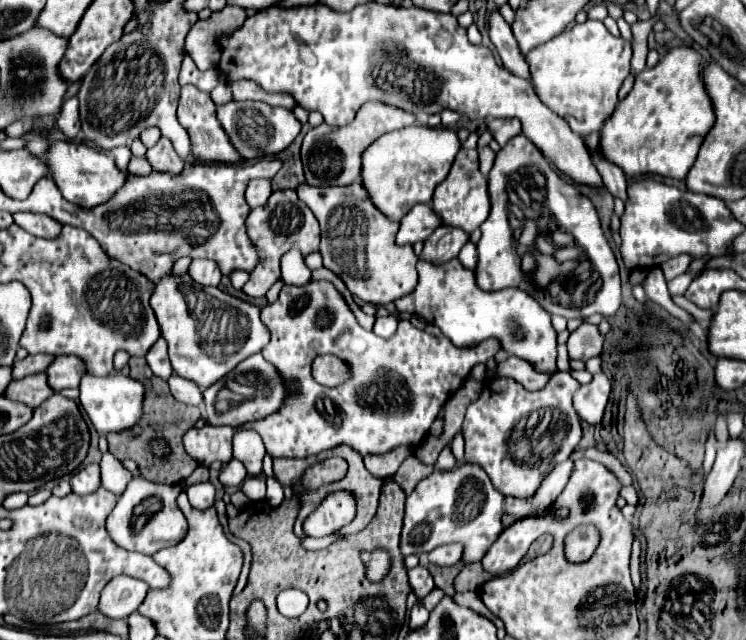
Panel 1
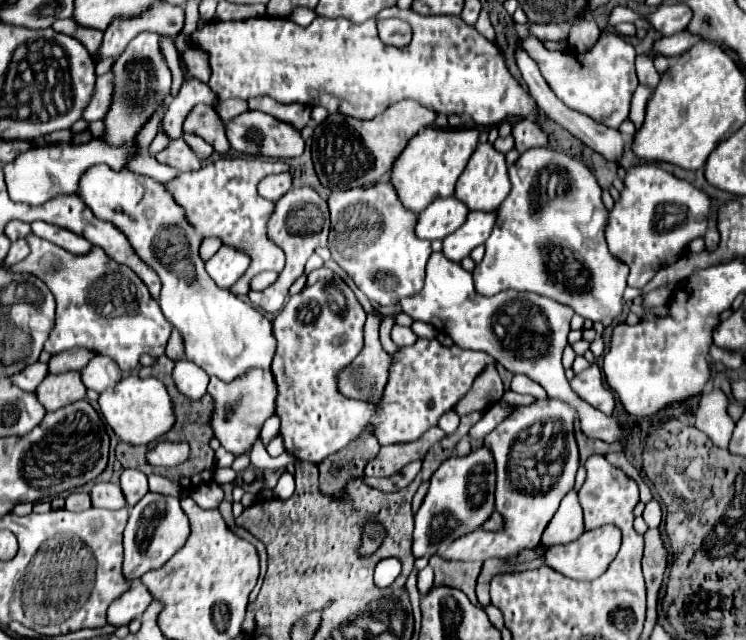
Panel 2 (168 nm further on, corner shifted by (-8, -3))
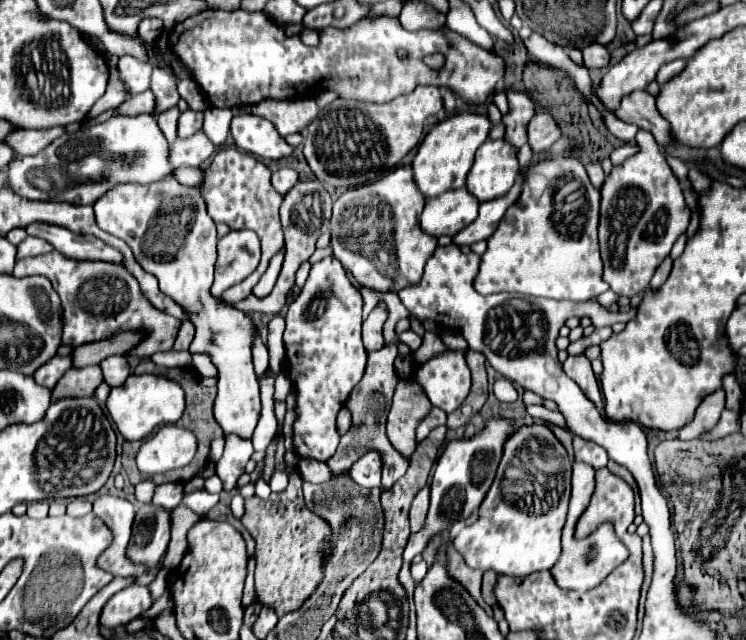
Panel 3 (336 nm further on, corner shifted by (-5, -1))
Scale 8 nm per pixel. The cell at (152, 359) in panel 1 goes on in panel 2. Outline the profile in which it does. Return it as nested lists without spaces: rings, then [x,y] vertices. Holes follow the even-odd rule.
[[[173,331],[173,333],[171,333],[171,339],[169,339],[169,343],[167,343],[165,355],[167,355],[169,359],[173,359],[173,361],[179,361],[179,359],[185,357],[185,353],[183,353],[183,337],[179,335],[179,331]]]

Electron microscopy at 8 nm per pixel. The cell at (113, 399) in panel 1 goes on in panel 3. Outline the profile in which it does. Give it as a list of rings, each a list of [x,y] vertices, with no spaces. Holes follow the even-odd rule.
[[[130,375],[124,385],[114,387],[106,399],[108,413],[126,441],[140,441],[156,427],[176,423],[184,413],[184,391],[174,381],[156,375]]]

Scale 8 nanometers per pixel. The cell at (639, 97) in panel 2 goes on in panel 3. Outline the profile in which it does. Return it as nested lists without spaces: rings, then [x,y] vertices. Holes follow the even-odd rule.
[[[640,128],[635,139],[640,151],[628,157],[620,167],[614,167],[612,173],[606,177],[604,187],[600,191],[602,205],[600,205],[600,231],[598,233],[600,233],[600,253],[604,261],[604,281],[608,281],[612,291],[616,291],[618,295],[626,295],[626,297],[636,295],[650,283],[656,267],[668,257],[672,245],[686,231],[690,223],[690,207],[686,205],[680,181],[672,173],[664,155],[660,153],[658,143],[654,141],[652,133]]]

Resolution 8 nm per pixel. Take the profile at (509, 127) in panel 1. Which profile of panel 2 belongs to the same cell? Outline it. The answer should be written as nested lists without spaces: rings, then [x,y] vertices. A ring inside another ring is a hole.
[[[519,119],[513,125],[513,137],[515,137],[515,149],[519,153],[533,147],[549,147],[549,137],[535,123],[535,119]]]

